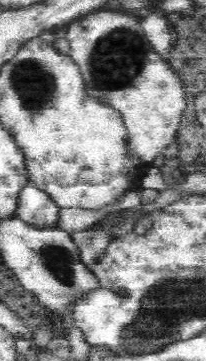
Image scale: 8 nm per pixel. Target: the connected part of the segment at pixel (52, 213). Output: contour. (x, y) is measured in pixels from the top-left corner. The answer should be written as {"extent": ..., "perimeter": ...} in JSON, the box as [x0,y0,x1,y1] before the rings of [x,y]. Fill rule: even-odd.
{"extent":[16,183,59,229],"perimeter":[[[29,183],[21,191],[16,214],[23,223],[35,229],[45,229],[56,225],[59,210],[46,193],[35,189],[33,184]]]}

